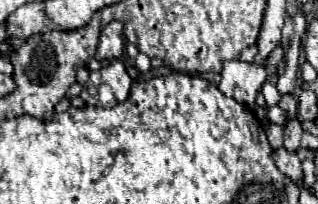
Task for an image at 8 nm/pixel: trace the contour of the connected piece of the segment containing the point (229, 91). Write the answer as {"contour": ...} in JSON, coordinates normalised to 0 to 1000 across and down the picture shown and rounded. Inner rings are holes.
{"contour":[[[874,216],[855,265],[843,275],[843,294],[830,314],[805,314],[805,304],[755,304],[755,294],[730,294],[704,314],[704,343],[692,353],[698,392],[686,412],[692,451],[736,480],[742,500],[767,510],[774,529],[799,539],[805,520],[805,471],[824,431],[824,412],[836,392],[849,392],[849,373],[874,343],[874,314],[893,294],[893,235],[887,216]]]}

